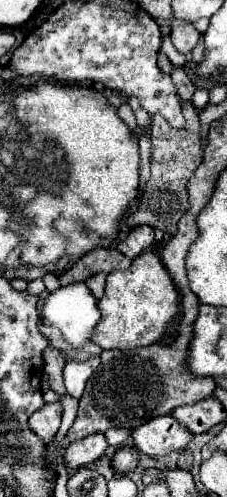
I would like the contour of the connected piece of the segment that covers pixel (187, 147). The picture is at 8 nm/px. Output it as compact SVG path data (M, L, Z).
M183 103L183 115L187 125L183 129L175 129L161 115L151 121L151 139L153 139L153 159L151 159L151 179L147 181L139 207L133 215L127 217L127 227L133 229L137 225L149 225L153 229L161 229L165 235L173 235L179 219L189 209L187 199L187 183L195 175L195 169L201 163L201 137L199 137L199 111L191 103Z

